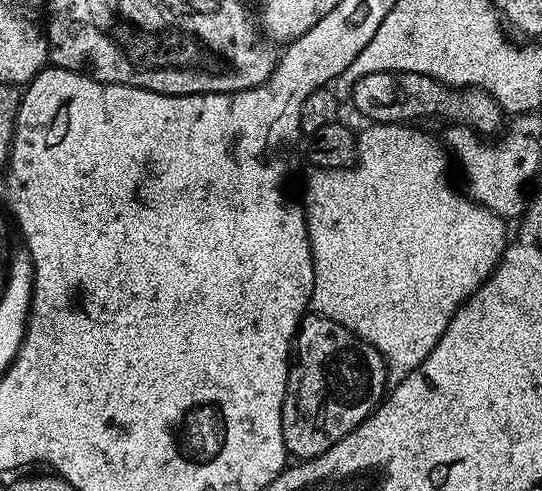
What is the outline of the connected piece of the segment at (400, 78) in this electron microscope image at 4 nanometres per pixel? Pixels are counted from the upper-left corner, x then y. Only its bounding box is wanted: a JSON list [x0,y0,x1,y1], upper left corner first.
[350,73,506,135]

